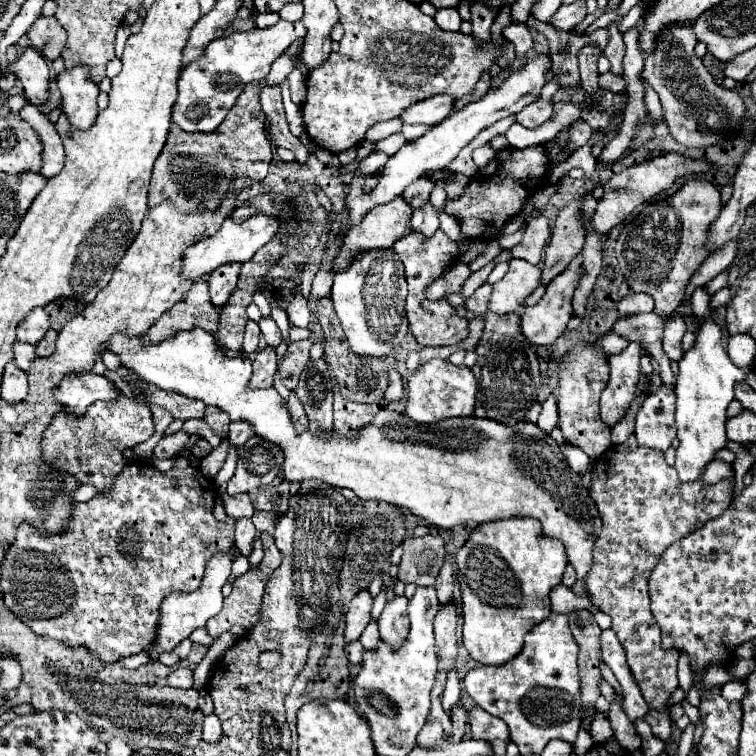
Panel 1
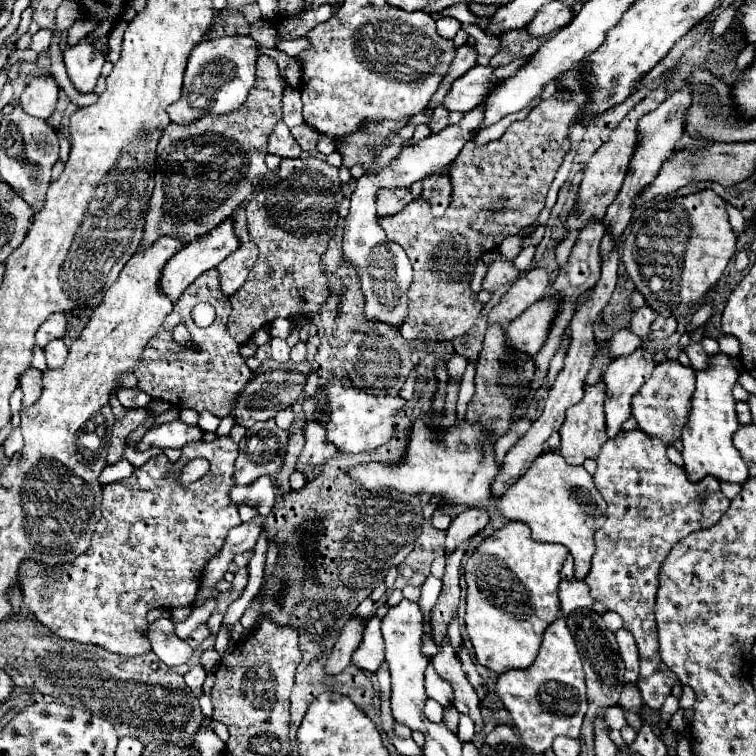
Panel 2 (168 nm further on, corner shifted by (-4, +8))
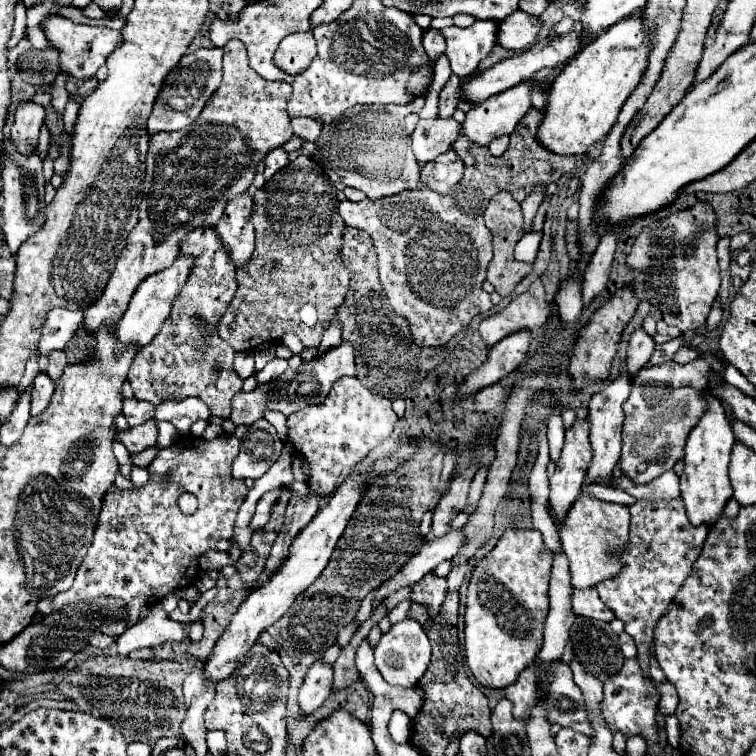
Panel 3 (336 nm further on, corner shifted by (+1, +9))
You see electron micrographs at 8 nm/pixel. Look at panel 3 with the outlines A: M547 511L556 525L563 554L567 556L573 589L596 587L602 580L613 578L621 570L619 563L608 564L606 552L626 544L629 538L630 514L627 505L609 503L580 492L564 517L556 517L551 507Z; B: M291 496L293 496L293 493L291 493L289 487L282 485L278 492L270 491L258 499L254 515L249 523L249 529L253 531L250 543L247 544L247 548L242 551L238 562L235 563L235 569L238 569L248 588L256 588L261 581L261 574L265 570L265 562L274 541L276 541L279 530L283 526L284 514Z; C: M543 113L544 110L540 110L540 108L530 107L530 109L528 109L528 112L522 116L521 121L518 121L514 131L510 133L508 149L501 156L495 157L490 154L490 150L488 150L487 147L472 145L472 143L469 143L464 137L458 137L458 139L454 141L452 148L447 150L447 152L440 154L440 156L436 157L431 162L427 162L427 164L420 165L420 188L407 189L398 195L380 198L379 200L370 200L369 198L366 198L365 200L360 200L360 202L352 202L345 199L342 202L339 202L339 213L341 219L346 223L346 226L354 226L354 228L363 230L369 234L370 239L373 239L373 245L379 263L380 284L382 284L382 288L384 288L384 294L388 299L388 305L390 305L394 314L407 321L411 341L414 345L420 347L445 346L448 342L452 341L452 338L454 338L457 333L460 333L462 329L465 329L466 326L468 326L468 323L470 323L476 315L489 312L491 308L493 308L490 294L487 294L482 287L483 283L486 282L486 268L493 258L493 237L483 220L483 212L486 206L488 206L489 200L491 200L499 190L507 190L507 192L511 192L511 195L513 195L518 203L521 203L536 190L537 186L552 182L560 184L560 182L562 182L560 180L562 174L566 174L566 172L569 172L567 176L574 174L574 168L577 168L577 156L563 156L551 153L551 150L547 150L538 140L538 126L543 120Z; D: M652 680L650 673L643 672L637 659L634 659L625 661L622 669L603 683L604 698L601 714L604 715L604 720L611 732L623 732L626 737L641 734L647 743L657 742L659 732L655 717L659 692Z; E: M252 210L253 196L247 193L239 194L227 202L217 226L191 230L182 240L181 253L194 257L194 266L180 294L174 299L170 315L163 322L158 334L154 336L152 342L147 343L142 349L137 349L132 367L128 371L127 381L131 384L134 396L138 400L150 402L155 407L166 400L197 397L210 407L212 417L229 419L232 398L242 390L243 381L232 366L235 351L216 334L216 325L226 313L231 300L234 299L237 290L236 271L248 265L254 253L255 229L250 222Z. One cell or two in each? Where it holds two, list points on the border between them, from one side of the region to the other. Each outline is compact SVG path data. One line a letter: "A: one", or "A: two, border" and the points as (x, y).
A: one
B: two, border (278, 492), (276, 499), (270, 506), (268, 520), (260, 529), (253, 531)
C: two, border (452, 148), (463, 164), (463, 172), (450, 192), (442, 194), (428, 188), (420, 188)
D: one
E: two, border (213, 227), (213, 232), (236, 270)

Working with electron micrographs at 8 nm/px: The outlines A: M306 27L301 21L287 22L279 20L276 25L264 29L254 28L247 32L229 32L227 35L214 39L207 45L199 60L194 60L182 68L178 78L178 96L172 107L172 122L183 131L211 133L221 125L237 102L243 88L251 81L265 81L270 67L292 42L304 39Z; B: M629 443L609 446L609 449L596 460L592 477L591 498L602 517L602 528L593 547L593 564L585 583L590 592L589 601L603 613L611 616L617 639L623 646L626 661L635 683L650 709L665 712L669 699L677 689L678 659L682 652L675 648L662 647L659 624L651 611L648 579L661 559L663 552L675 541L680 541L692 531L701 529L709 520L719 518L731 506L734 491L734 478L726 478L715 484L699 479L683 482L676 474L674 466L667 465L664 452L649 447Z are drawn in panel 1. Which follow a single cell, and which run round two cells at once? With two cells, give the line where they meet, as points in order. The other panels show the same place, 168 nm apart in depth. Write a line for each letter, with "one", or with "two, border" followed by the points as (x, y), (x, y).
A: one
B: one

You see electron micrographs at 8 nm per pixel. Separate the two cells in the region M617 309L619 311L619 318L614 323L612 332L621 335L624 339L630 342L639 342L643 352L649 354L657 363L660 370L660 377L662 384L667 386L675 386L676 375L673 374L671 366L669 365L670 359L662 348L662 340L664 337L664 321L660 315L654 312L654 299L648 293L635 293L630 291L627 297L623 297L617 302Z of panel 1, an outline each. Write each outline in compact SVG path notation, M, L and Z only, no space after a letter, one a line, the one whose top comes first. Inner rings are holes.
M630 291L627 297L618 300L616 307L620 317L628 317L644 312L654 312L654 299L648 293Z
M644 312L628 317L619 316L611 331L627 341L641 343L643 352L649 354L661 367L662 384L675 386L676 375L673 374L669 365L670 359L662 348L664 321L660 315L655 312Z

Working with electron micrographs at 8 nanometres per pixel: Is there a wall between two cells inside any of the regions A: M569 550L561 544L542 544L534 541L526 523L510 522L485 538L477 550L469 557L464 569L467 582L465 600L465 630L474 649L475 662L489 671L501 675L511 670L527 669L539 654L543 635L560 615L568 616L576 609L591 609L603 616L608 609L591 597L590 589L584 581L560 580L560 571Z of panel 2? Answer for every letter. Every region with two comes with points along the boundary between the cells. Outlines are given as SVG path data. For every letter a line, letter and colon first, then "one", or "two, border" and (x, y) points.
A: two, border (560, 580), (557, 596), (561, 614)

